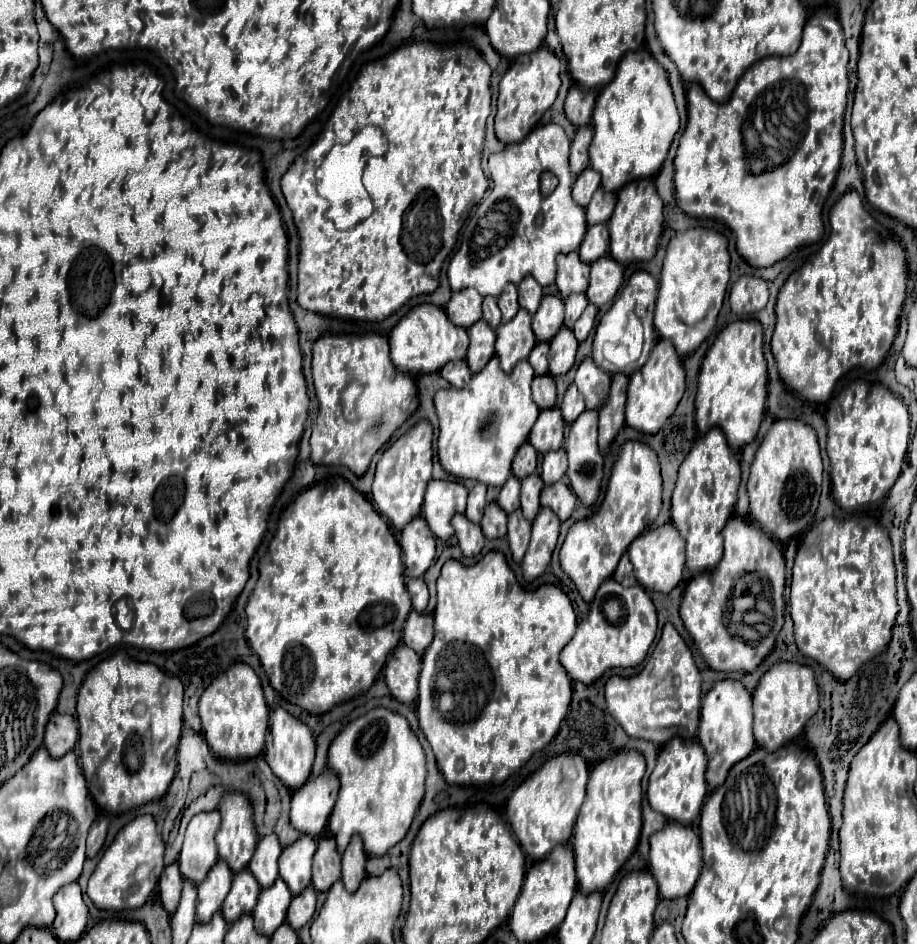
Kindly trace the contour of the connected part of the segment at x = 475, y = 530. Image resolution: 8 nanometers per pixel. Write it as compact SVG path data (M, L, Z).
M455 516L453 528L455 528L455 536L459 540L459 548L461 548L463 556L467 556L467 558L477 556L485 544L485 536L483 536L481 528L477 524L471 524L465 516Z

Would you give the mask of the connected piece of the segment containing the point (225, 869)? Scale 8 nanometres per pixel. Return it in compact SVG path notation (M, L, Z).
M219 860L219 864L213 866L205 882L197 886L197 920L199 922L209 922L211 916L217 910L221 910L223 900L231 888L231 878L233 878L233 872L223 860Z

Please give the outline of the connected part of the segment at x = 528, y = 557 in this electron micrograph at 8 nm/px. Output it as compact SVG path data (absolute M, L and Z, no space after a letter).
M541 508L537 518L533 520L533 534L531 534L531 544L529 550L523 558L523 576L527 582L533 582L539 578L545 568L551 562L551 554L557 546L557 536L559 536L559 520L549 508Z

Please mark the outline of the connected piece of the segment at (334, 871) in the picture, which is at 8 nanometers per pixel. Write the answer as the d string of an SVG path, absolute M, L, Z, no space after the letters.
M333 838L319 840L313 858L313 888L315 892L329 892L331 886L341 878L341 854L337 852Z

